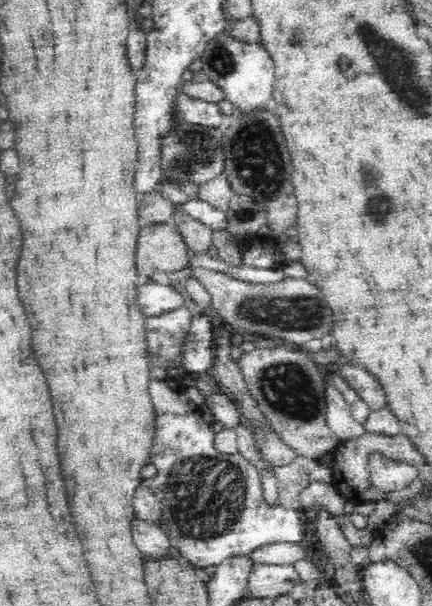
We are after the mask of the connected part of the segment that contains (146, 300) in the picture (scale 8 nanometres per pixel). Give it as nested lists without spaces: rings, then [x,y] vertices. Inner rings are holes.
[[[146,283],[138,287],[136,304],[147,317],[158,316],[187,305],[172,285]]]

